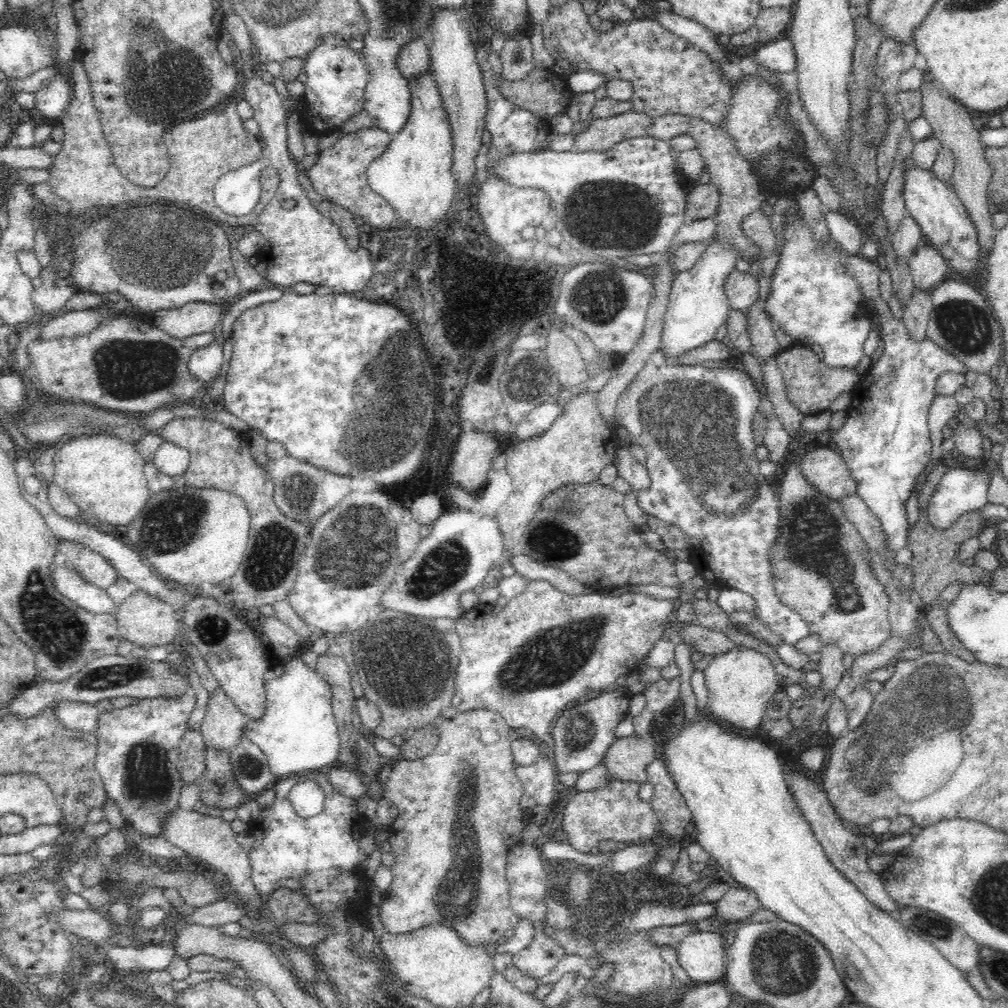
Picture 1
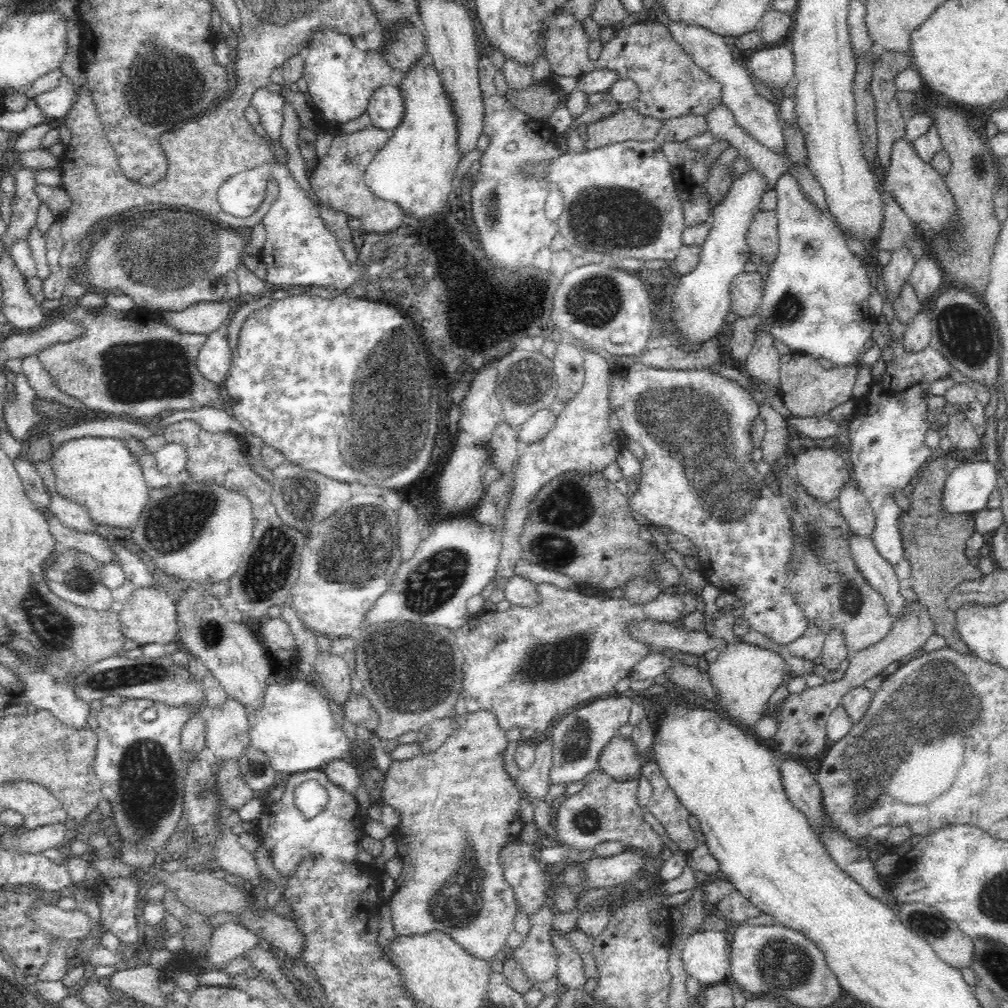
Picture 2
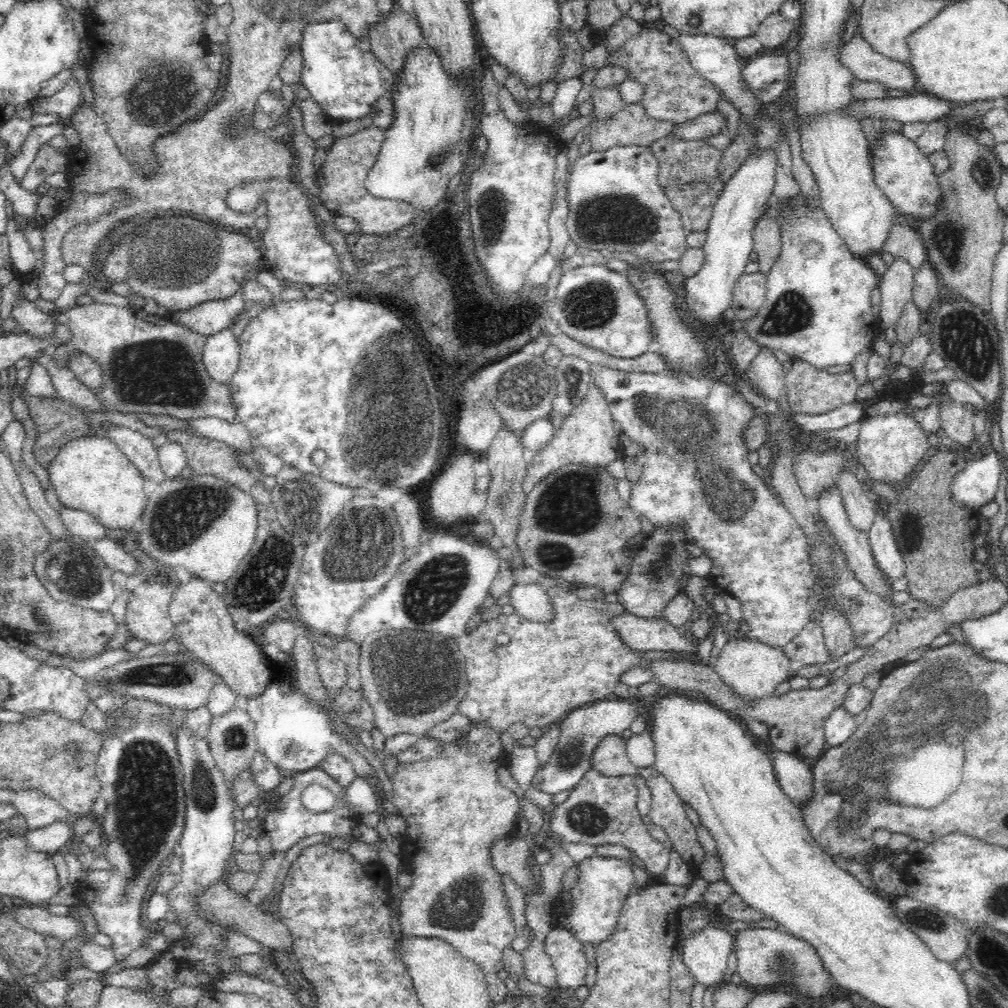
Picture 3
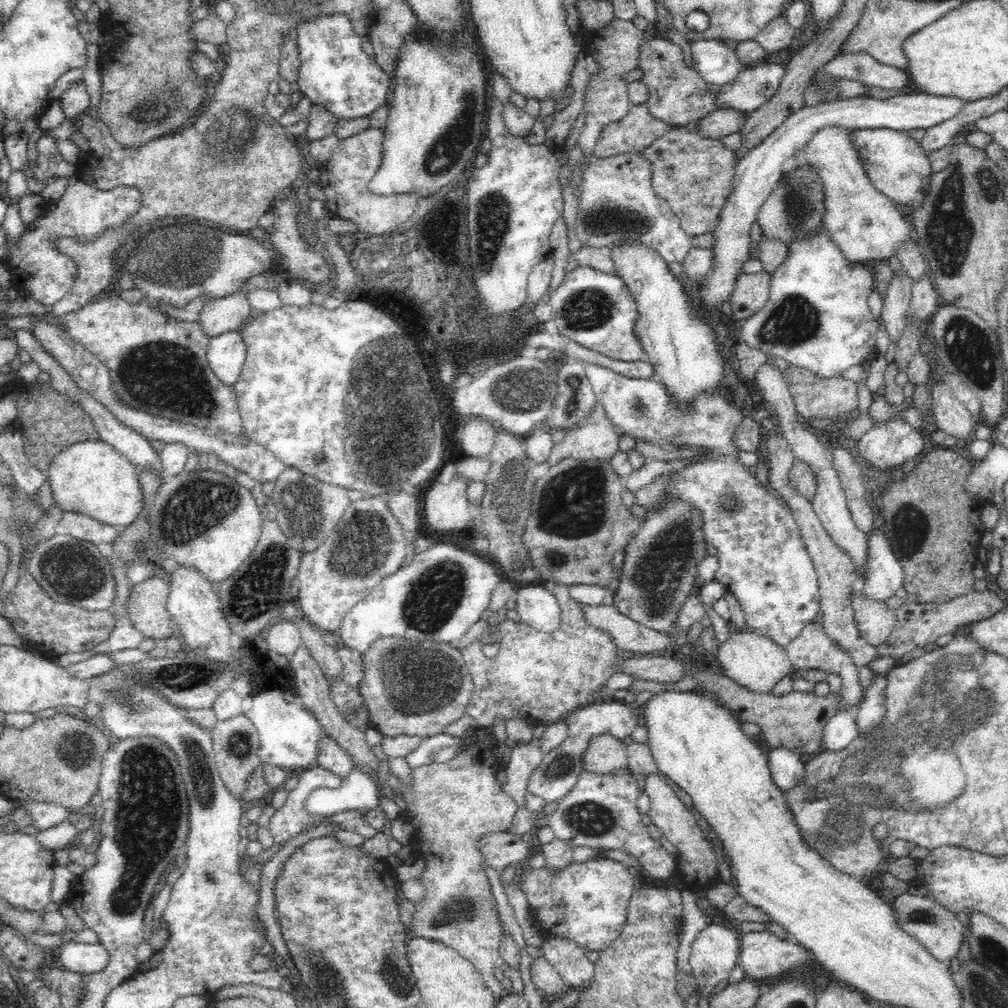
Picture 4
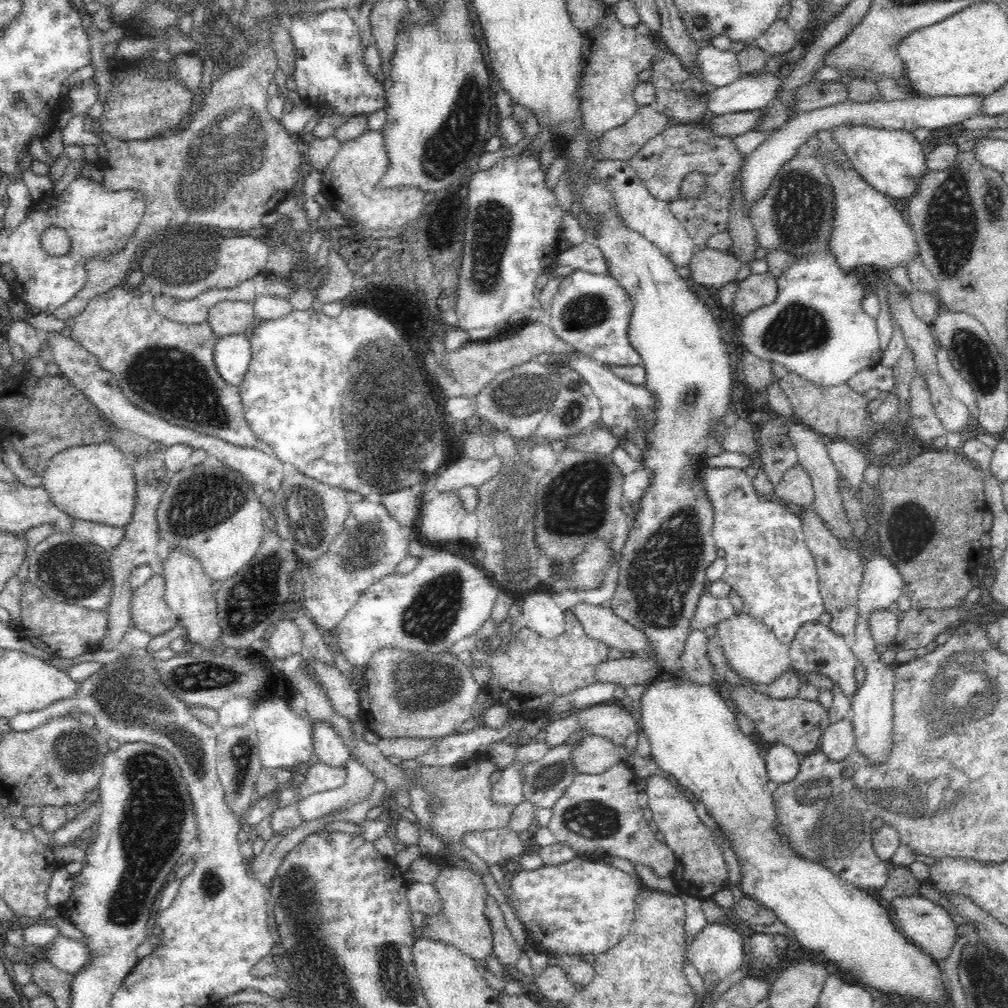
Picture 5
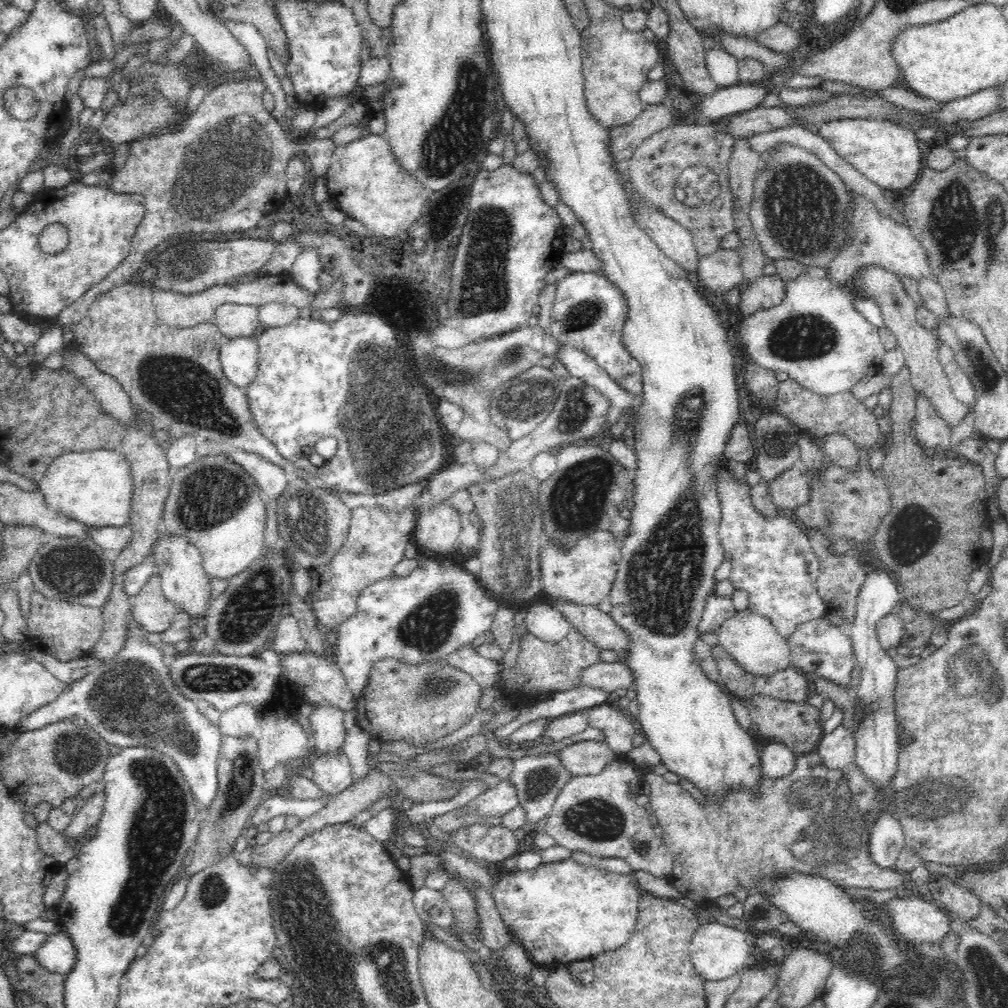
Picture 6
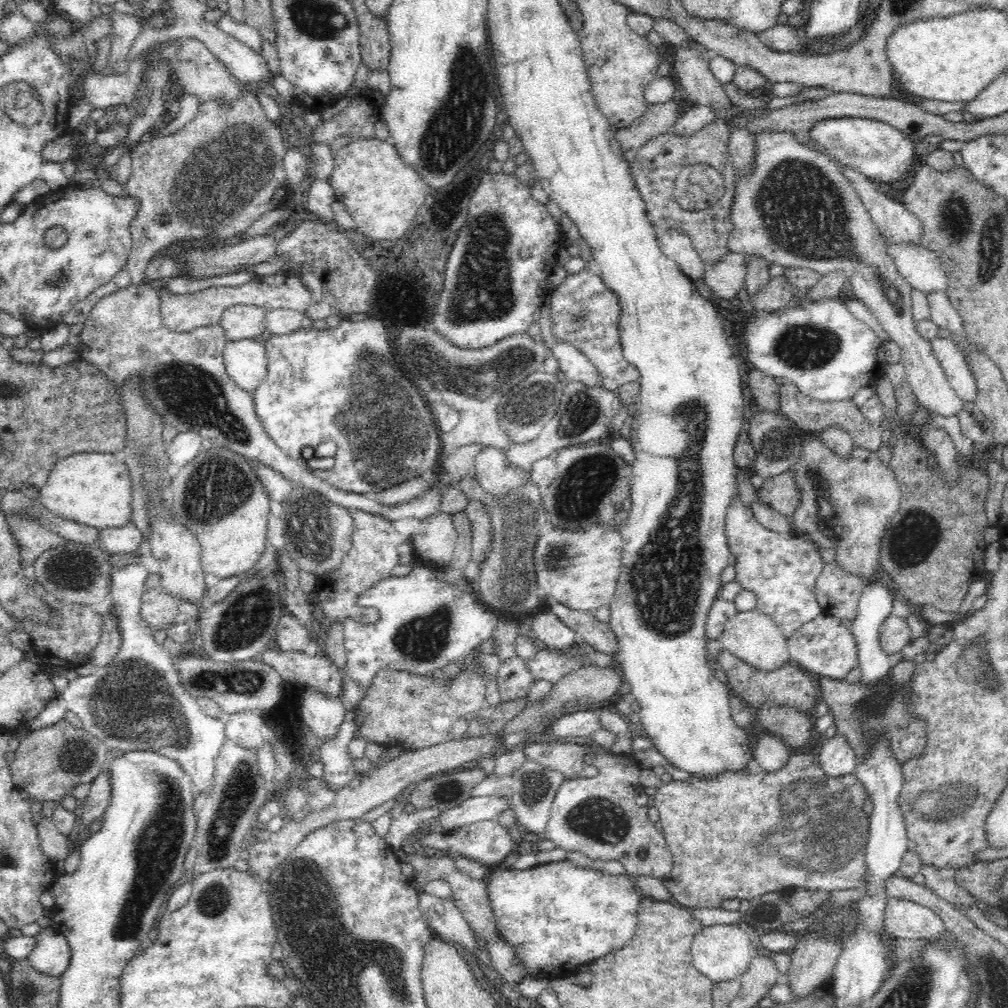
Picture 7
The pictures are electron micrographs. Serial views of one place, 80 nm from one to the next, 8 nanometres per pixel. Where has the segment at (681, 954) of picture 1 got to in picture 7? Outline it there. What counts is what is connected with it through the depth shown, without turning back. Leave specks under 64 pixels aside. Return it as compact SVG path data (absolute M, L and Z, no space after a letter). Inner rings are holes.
M736 924L706 926L696 934L691 944L694 968L712 982L734 980L744 974L758 951L753 948L749 935Z

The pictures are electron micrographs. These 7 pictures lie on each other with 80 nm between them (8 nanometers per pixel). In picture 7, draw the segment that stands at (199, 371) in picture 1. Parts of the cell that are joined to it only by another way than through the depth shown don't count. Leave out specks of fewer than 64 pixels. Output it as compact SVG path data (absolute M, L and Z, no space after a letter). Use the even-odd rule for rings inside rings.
M262 340L228 341L224 352L225 370L238 388L252 393L265 376L265 352Z

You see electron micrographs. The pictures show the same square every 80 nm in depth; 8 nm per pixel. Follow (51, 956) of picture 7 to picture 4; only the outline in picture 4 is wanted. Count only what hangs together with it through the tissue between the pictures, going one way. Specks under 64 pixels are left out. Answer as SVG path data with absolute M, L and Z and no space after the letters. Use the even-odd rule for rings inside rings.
M68 937L60 946L58 960L62 968L79 974L100 972L108 964L110 954L100 944L82 944Z

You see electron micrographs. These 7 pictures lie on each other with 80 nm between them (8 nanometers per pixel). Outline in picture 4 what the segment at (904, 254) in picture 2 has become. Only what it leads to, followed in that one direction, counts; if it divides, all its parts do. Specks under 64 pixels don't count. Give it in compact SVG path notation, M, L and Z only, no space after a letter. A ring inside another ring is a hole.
M902 266L903 273L892 274L882 308L884 327L892 342L898 342L905 326L905 314L909 311L913 280Z

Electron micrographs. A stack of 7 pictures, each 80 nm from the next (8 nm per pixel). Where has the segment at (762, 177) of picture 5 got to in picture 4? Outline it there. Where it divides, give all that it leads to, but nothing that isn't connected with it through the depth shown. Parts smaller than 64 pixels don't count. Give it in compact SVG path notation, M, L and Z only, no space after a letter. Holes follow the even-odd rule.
M893 94L887 98L854 97L842 99L834 103L802 107L793 112L774 132L771 132L758 146L751 148L735 167L735 176L732 182L732 191L723 205L721 216L716 222L715 246L710 249L714 254L714 266L698 281L699 295L706 310L718 310L717 305L728 302L731 298L738 271L749 259L752 222L758 218L758 212L772 194L772 190L782 178L782 170L791 157L804 149L813 133L818 132L825 125L843 125L844 128L874 129L889 128L890 130L908 131L916 128L930 128L944 120L954 118L968 101L952 96L932 96L931 94Z

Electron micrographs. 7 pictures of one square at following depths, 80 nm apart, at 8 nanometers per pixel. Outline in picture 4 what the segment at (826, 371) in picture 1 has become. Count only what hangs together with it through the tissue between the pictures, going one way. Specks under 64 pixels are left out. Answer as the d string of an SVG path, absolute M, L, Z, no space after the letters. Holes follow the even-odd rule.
M789 366L783 372L784 380L790 388L796 412L802 418L834 418L858 410L858 388L853 381L838 378L816 376L806 368Z

